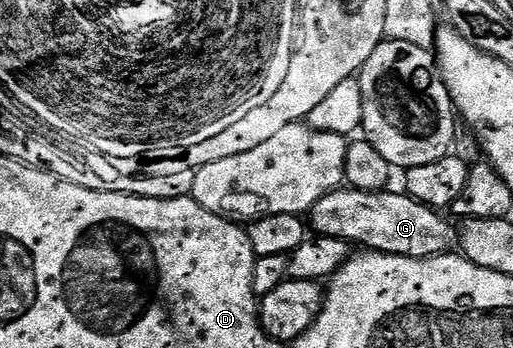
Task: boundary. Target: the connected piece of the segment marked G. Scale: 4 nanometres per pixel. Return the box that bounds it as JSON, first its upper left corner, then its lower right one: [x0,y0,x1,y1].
[310,186,456,260]

